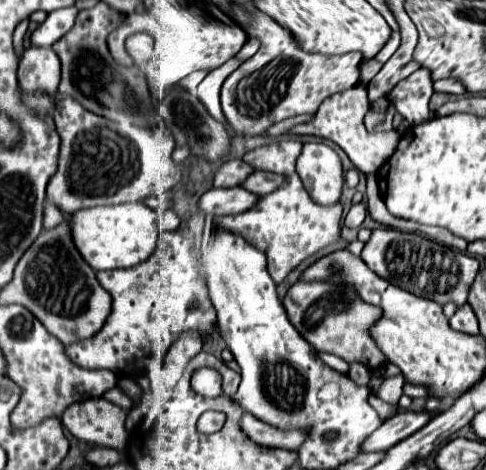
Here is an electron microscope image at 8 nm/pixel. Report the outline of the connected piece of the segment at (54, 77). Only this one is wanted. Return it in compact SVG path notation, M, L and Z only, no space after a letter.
M28 47L22 55L20 67L18 67L18 85L26 93L46 93L46 95L56 95L60 83L60 59L50 47Z

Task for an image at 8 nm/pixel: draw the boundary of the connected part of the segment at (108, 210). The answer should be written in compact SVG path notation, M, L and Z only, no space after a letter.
M122 203L114 207L92 207L72 213L70 233L82 259L94 271L132 267L150 257L156 247L160 217L146 203Z

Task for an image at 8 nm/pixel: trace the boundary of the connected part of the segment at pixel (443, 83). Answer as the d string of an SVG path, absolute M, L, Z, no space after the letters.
M440 79L440 81L434 81L434 89L440 91L440 93L454 93L454 95L464 95L466 93L462 81L458 81L458 79Z

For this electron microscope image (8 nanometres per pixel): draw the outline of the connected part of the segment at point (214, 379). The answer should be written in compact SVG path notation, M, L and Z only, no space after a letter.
M200 367L192 375L192 389L204 397L218 397L222 395L220 375L210 367Z

